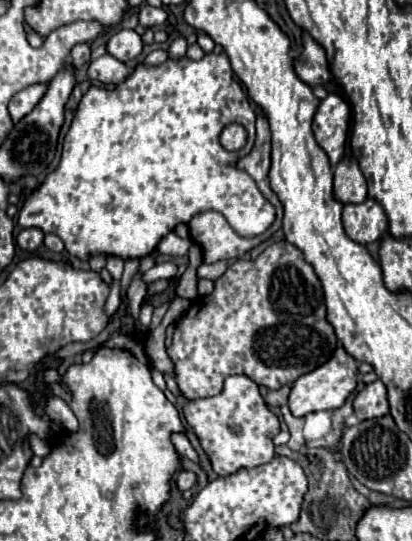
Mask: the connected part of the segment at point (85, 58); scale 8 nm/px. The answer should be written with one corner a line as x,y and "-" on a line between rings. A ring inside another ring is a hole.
77,44
73,50
71,50
71,66
73,68
81,68
83,64
89,62
89,56
91,56
91,50
87,44

